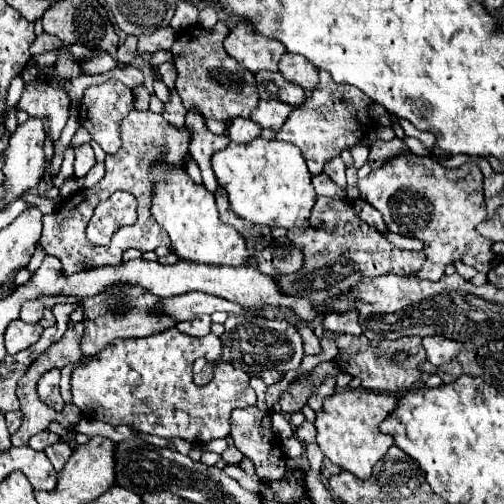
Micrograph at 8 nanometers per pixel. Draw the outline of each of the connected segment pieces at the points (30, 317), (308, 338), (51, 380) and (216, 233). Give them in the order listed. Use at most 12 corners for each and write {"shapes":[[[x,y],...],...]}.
{"shapes":[[[29,299],[19,315],[27,323],[41,321],[45,305],[41,299]],[[297,325],[305,355],[319,355],[321,345],[317,335],[303,325]],[[59,369],[39,381],[39,397],[55,411],[63,409]],[[153,163],[151,215],[179,259],[231,267],[245,239],[185,169]]]}

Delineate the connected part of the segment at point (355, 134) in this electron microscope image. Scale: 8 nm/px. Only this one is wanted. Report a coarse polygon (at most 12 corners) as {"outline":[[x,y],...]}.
{"outline":[[319,71],[277,139],[297,145],[309,173],[363,139],[371,103]]}

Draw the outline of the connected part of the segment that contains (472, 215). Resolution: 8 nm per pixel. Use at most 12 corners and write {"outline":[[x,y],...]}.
{"outline":[[407,153],[357,181],[389,231],[423,241],[415,277],[497,253],[475,163]]}

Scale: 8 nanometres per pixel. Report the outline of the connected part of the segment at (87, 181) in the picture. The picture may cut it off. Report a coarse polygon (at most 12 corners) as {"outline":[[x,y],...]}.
{"outline":[[105,165],[95,167],[81,179],[83,187],[93,187],[103,179]]}

